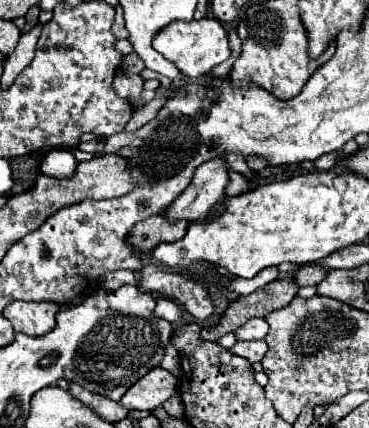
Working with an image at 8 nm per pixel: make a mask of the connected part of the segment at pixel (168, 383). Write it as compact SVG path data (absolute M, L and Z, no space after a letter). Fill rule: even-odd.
M153 368L141 382L133 384L121 398L121 404L127 410L143 410L143 412L153 412L157 406L161 406L165 400L175 396L177 390L177 378L163 370L163 368Z

